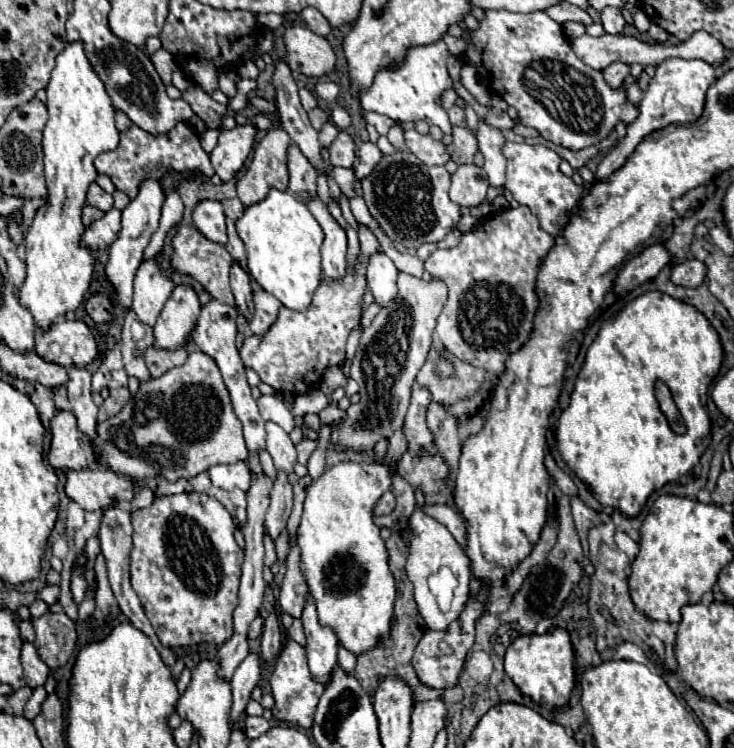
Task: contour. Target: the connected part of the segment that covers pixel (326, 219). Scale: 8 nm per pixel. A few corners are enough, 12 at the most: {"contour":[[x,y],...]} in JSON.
{"contour":[[315,197],[307,203],[321,225],[323,279],[345,275],[347,237],[327,207]]}

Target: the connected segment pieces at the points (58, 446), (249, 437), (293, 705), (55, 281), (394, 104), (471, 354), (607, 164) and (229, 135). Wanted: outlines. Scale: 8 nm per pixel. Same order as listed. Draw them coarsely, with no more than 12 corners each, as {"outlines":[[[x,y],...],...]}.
{"outlines":[[[69,411],[51,419],[47,461],[59,469],[95,463],[91,439]],[[209,301],[195,345],[221,369],[243,425],[251,475],[263,475],[265,421],[235,347],[237,311]],[[287,641],[271,677],[273,715],[309,729],[319,685]],[[83,41],[57,55],[49,197],[25,237],[19,303],[47,331],[89,291],[79,247],[95,157],[119,145]],[[445,41],[379,73],[361,107],[451,133]],[[525,207],[437,249],[435,335],[503,375],[531,337],[553,249]],[[665,59],[627,137],[599,163],[595,181],[621,169],[645,135],[703,113],[715,71]],[[237,125],[219,133],[209,157],[223,183],[243,167],[255,127]]]}

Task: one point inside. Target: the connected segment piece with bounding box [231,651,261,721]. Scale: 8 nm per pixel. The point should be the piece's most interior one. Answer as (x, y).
(247, 675)

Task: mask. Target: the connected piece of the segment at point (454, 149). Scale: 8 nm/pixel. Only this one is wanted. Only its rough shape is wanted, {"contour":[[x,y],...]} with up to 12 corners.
{"contour":[[453,127],[447,151],[457,165],[473,163],[477,139],[469,129]]}

